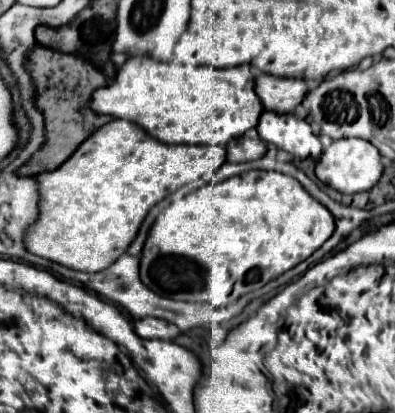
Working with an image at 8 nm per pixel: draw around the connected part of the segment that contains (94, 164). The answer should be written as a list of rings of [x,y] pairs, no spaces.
[[[114,120],[106,126],[102,126],[98,132],[94,132],[86,142],[80,144],[80,148],[72,154],[72,158],[68,158],[58,170],[54,172],[46,172],[46,174],[40,174],[36,176],[38,182],[40,182],[40,216],[36,220],[36,224],[28,230],[26,234],[26,248],[36,254],[36,256],[42,256],[46,260],[52,260],[52,262],[58,262],[66,268],[72,268],[72,270],[82,270],[82,272],[98,272],[98,270],[106,270],[106,266],[110,266],[112,262],[116,262],[126,250],[128,246],[134,242],[136,234],[138,234],[138,228],[140,224],[144,222],[146,214],[150,212],[150,208],[154,204],[158,204],[160,200],[164,200],[170,192],[176,192],[178,188],[182,188],[184,184],[190,184],[194,182],[196,178],[204,176],[206,172],[214,172],[222,162],[226,160],[226,148],[224,146],[170,146],[170,144],[162,144],[158,140],[154,140],[152,136],[148,136],[142,128],[138,128],[138,124],[134,122],[128,122],[128,120]]]

